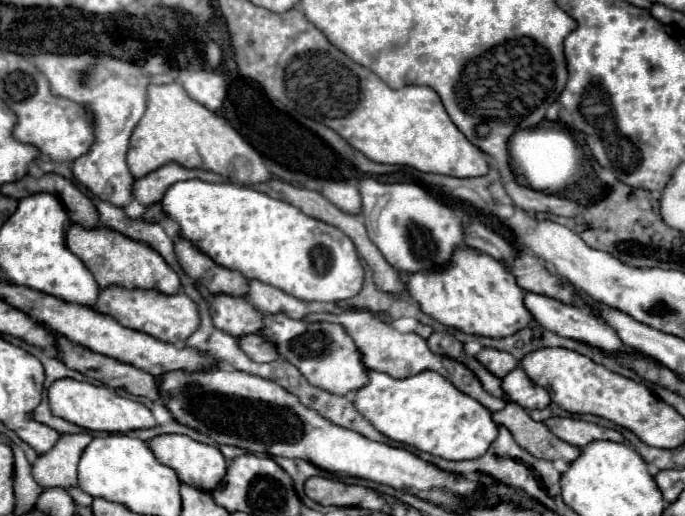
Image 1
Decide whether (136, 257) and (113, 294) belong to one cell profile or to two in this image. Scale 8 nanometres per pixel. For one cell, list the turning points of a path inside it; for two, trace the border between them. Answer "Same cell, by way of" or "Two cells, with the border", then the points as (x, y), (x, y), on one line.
Two cells, with the border (101, 288), (116, 284), (123, 285), (128, 289), (157, 289), (166, 295), (175, 295), (181, 292)

